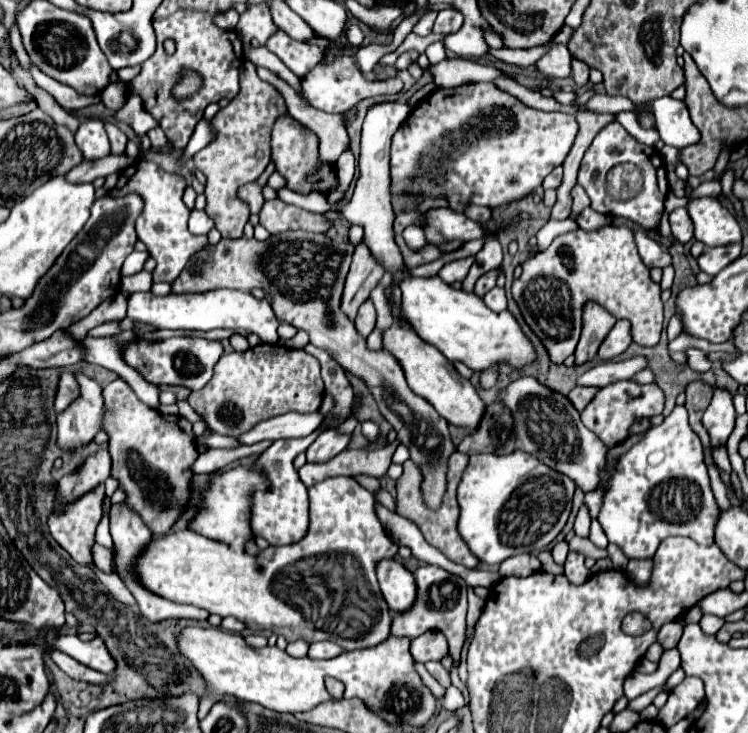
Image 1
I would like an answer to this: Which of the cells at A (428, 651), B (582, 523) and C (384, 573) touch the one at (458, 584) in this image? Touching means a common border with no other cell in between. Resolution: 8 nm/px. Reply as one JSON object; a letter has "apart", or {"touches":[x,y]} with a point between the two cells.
{"A":{"touches":[438,632]},"B":"apart","C":{"touches":[414,594]}}

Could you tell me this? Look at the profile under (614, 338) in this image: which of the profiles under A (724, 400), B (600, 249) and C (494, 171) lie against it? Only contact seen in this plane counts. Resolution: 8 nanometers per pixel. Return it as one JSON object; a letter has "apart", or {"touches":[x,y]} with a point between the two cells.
{"A":"apart","B":{"touches":[629,327]},"C":"apart"}

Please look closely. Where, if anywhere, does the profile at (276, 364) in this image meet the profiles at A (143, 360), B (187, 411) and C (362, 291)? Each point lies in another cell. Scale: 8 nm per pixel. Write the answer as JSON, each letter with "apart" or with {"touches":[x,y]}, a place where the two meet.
{"A":{"touches":[211,376]},"B":{"touches":[195,410]},"C":"apart"}

